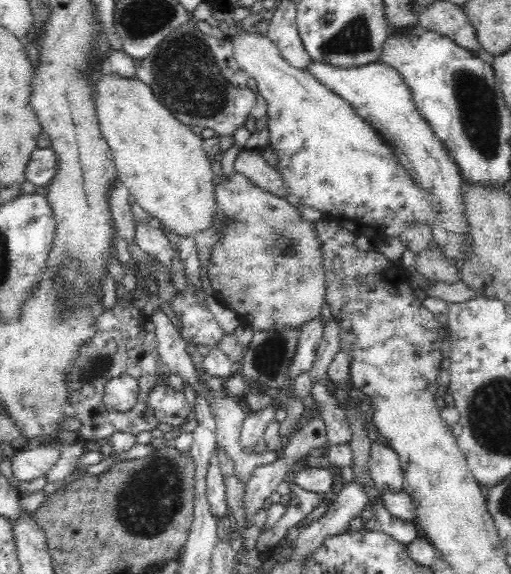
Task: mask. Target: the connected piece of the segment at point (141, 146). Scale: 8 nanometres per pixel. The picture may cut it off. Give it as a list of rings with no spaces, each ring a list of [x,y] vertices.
[[[117,74],[106,75],[96,85],[94,100],[98,124],[105,141],[108,143],[117,168],[119,181],[132,195],[136,203],[149,217],[163,224],[165,230],[182,238],[193,238],[195,234],[205,231],[215,232],[217,202],[215,202],[213,160],[203,150],[203,138],[197,136],[189,126],[183,125],[175,116],[159,104],[149,86],[136,77],[132,80]]]

